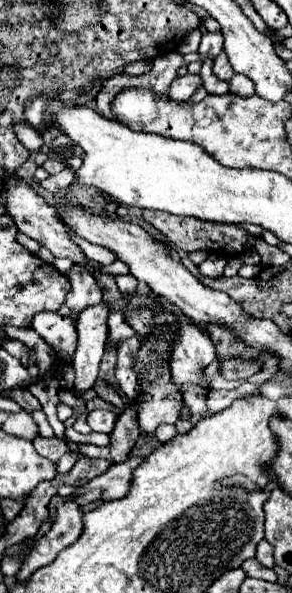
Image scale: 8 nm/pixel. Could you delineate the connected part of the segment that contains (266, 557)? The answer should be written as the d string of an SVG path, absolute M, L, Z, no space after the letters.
M263 539L261 543L259 543L259 547L257 547L257 561L261 563L261 565L265 565L265 567L269 567L269 569L273 569L275 567L275 559L273 559L273 547Z

